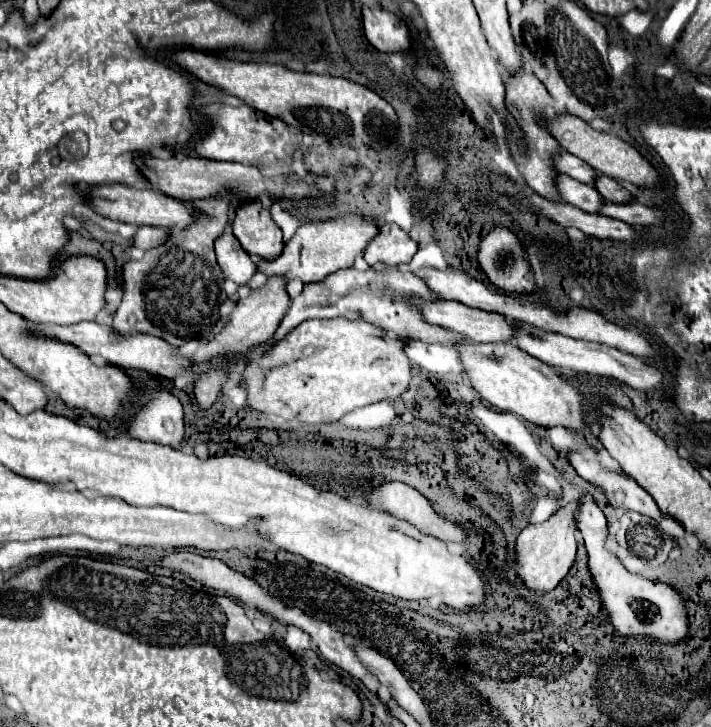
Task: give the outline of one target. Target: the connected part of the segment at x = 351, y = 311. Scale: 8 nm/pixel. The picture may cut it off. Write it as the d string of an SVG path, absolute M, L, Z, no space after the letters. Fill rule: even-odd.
M340 269L332 275L328 275L328 279L324 279L322 283L312 283L306 285L302 289L302 293L298 297L292 299L292 305L288 309L288 313L284 315L274 339L282 339L288 331L292 331L298 323L306 321L306 319L336 319L336 317L346 317L346 319L354 319L358 315L362 315L366 321L394 333L400 337L416 337L422 339L426 343L440 343L440 345L448 345L452 347L452 343L456 339L460 339L462 335L452 333L452 331L444 331L438 325L430 325L422 319L420 311L416 305L410 305L406 301L406 297L422 297L422 299L438 299L422 279L418 279L416 275L402 271L402 269L394 269L392 273L384 273L384 271L376 271L376 269L366 269L366 271L356 271L356 269Z

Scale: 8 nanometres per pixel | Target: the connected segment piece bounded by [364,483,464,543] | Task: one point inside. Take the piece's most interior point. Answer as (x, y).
(398, 499)

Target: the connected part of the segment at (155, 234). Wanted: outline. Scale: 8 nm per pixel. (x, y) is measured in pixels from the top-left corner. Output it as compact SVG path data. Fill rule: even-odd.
M138 227L136 235L132 237L132 245L142 249L142 251L148 251L148 249L154 249L154 247L162 245L166 237L168 237L166 229L160 229L160 227Z

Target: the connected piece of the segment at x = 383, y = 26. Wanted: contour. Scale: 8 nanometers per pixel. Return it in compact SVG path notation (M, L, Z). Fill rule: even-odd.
M362 7L362 23L366 39L380 51L400 53L410 49L408 25L402 17L382 7Z

